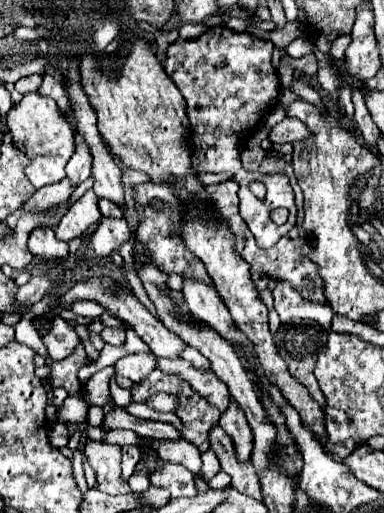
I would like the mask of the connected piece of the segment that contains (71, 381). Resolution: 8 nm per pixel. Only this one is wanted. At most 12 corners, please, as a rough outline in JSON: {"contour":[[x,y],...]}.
{"contour":[[80,342],[64,360],[46,358],[48,382],[68,394],[84,390],[78,370],[90,364]]}

